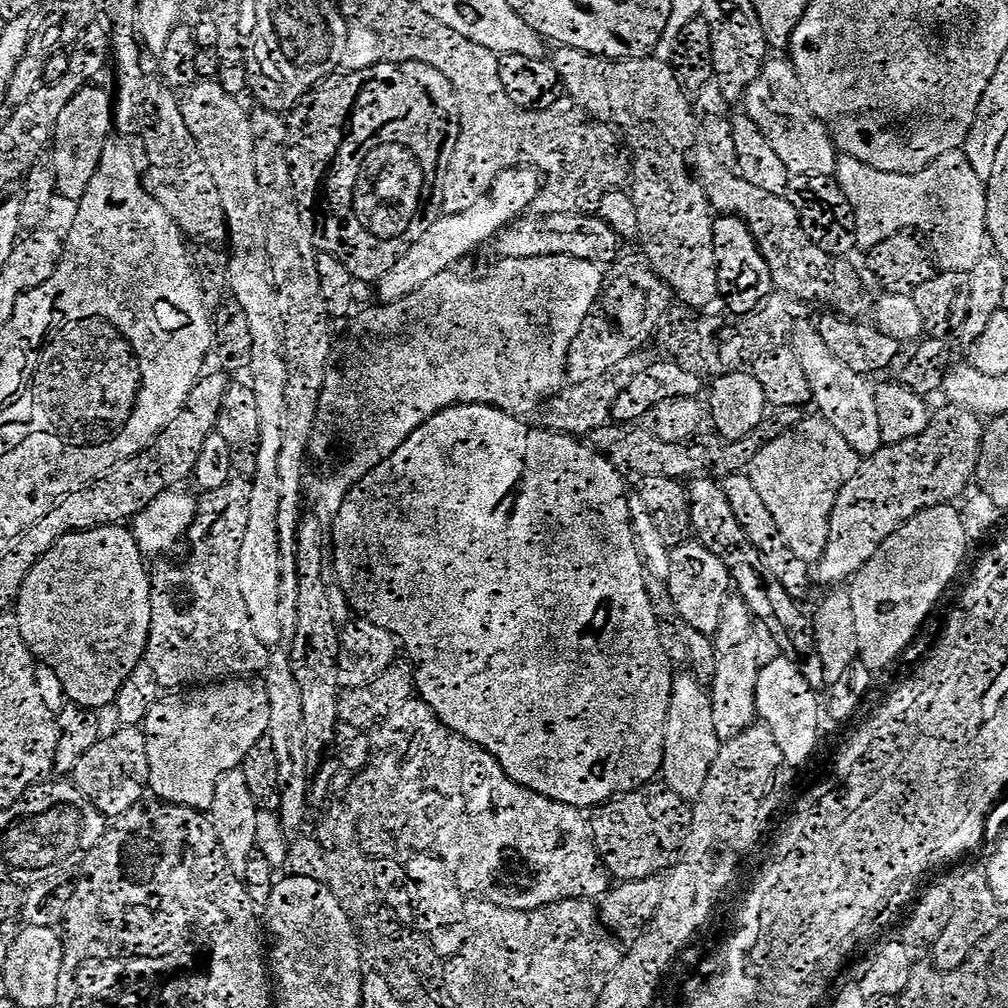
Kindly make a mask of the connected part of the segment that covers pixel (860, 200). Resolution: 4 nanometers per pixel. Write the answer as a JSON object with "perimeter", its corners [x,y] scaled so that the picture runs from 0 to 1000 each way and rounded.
{"perimeter":[[[956,150],[935,153],[935,157],[931,157],[926,163],[907,173],[876,171],[864,167],[854,159],[847,158],[846,155],[837,155],[830,158],[827,178],[839,192],[845,210],[849,213],[850,247],[866,246],[867,240],[874,242],[876,238],[895,230],[895,224],[899,224],[906,231],[916,232],[919,235],[933,270],[967,271],[967,266],[971,264],[972,257],[976,254],[976,242],[978,246],[981,241],[978,216],[980,188],[978,180],[970,177],[970,173],[966,173],[966,167],[960,163]]]}

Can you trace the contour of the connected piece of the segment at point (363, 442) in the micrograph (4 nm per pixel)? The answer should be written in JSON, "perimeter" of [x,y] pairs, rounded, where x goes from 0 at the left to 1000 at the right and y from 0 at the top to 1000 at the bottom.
{"perimeter":[[[564,254],[510,256],[509,258],[496,258],[493,263],[492,270],[478,275],[477,278],[459,278],[458,275],[451,274],[453,271],[448,268],[439,270],[435,272],[435,276],[423,280],[423,284],[419,284],[419,288],[411,288],[411,292],[390,302],[372,304],[373,306],[359,311],[357,314],[354,313],[348,318],[350,321],[349,326],[345,329],[345,338],[338,345],[336,342],[335,348],[321,372],[321,386],[317,392],[317,406],[313,412],[313,432],[311,432],[308,441],[309,451],[311,453],[313,451],[317,455],[317,468],[321,471],[321,477],[317,480],[317,497],[314,498],[313,505],[312,505],[314,516],[318,518],[332,516],[347,485],[359,473],[367,470],[367,466],[371,466],[380,456],[387,454],[387,450],[391,450],[391,446],[395,446],[395,442],[399,442],[399,438],[403,438],[403,435],[407,435],[407,431],[411,431],[411,427],[415,427],[415,423],[419,423],[424,417],[431,415],[431,411],[448,405],[452,401],[485,401],[488,405],[497,405],[498,408],[505,409],[507,413],[520,415],[527,411],[539,397],[544,396],[553,388],[552,376],[556,373],[556,356],[559,355],[560,349],[566,347],[567,340],[576,332],[579,319],[583,316],[585,308],[593,296],[596,284],[599,283],[599,270],[596,263],[574,259],[573,256]]]}

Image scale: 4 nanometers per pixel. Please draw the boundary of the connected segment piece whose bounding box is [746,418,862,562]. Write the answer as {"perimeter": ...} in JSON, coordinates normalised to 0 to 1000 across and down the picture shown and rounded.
{"perimeter":[[[815,415],[809,416],[795,416],[789,424],[758,442],[740,465],[740,471],[746,476],[748,486],[756,494],[760,506],[767,511],[771,526],[774,528],[774,535],[778,536],[787,551],[801,558],[813,556],[814,550],[819,546],[821,518],[827,498],[831,494],[835,482],[839,482],[839,478],[843,478],[843,474],[847,474],[855,455],[845,445],[843,438],[839,438],[839,435],[835,435],[835,431],[831,431],[831,427],[827,427],[827,423],[823,423]]]}

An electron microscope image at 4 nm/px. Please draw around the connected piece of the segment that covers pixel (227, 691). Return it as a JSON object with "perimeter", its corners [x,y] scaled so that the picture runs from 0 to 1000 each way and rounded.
{"perimeter":[[[226,673],[221,677],[207,679],[205,681],[194,681],[189,685],[184,686],[182,688],[167,688],[161,692],[161,700],[154,699],[149,704],[149,708],[144,712],[141,720],[149,720],[149,724],[141,724],[142,728],[151,726],[165,726],[165,728],[173,728],[169,738],[173,740],[173,744],[192,744],[192,752],[194,754],[187,754],[181,756],[173,756],[173,752],[177,754],[177,750],[181,748],[163,748],[163,742],[153,742],[147,744],[147,754],[153,754],[155,758],[155,766],[153,760],[147,760],[147,776],[149,779],[150,789],[158,792],[160,795],[166,796],[172,800],[182,800],[185,802],[192,802],[195,804],[206,804],[206,801],[213,796],[216,790],[216,780],[208,780],[202,778],[198,772],[206,770],[208,774],[212,772],[212,768],[221,775],[226,770],[225,766],[230,766],[241,759],[244,748],[248,748],[248,740],[252,740],[252,736],[256,736],[260,731],[266,728],[268,720],[268,696],[264,692],[264,685],[261,678],[245,679],[247,676],[242,673]]]}

